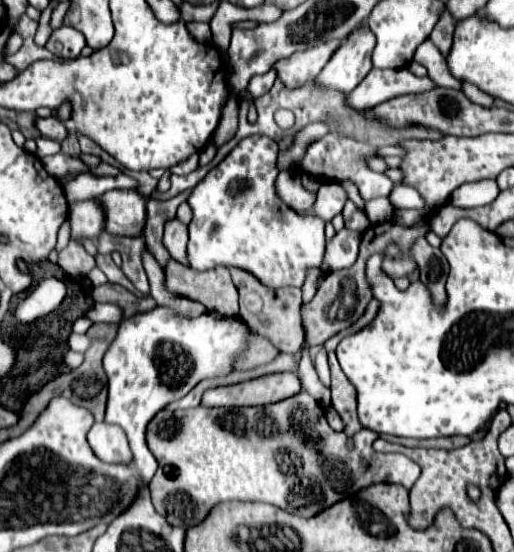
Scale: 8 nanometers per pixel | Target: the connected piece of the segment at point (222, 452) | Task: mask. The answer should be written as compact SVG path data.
M304 389L298 395L268 403L262 407L194 407L184 411L170 411L164 407L148 423L146 443L158 459L158 471L150 481L152 503L156 511L174 525L184 529L200 523L212 505L220 501L264 501L280 509L286 509L300 517L318 515L330 503L354 495L360 487L392 481L404 487L412 487L420 477L420 465L402 453L378 453L372 443L378 435L370 429L362 429L354 437L334 431L320 407Z

